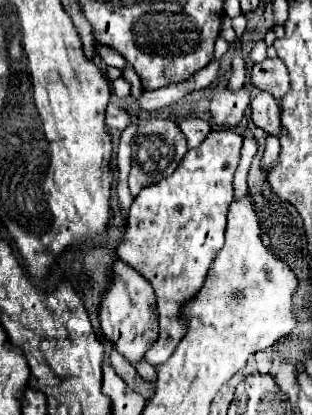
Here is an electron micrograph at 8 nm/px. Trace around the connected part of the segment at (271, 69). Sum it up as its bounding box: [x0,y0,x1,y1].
[250,58,290,102]

